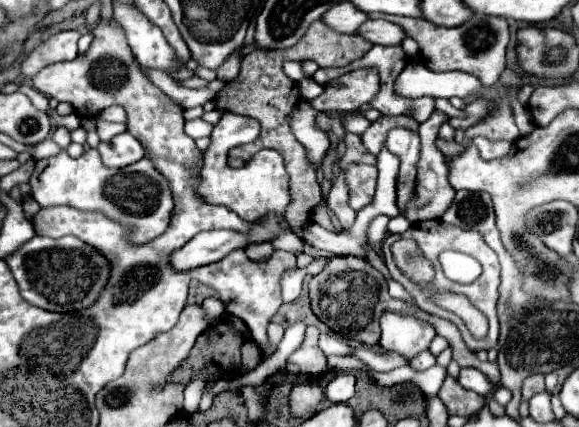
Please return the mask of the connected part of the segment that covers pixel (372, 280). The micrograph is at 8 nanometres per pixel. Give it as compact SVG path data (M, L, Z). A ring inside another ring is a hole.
M328 257L324 269L314 275L310 279L310 301L312 301L312 311L316 313L316 317L326 323L332 331L340 333L342 337L348 339L356 339L364 345L378 345L380 341L380 327L378 327L378 319L382 315L382 311L396 311L396 313L410 313L422 321L428 321L436 327L438 335L446 337L446 341L452 347L452 357L458 361L460 367L476 367L478 371L482 371L492 383L494 387L500 387L500 371L496 363L482 363L478 361L478 357L474 355L474 351L466 349L462 335L458 331L458 327L446 319L434 317L414 305L408 305L400 299L394 299L388 295L388 285L382 277L382 273L378 269L374 269L368 261L364 261L362 257Z

